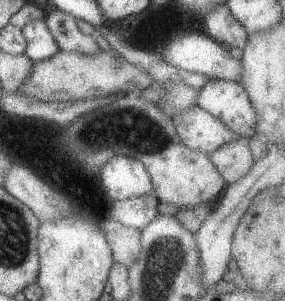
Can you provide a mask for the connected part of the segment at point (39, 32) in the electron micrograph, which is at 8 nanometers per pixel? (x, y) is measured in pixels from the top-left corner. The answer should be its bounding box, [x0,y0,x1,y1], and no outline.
[21,19,59,61]

